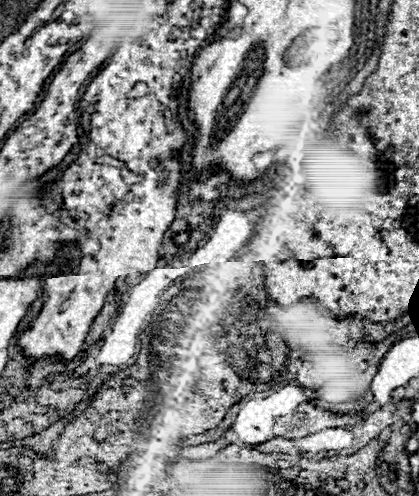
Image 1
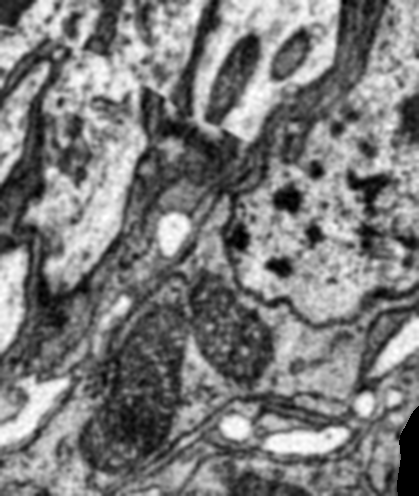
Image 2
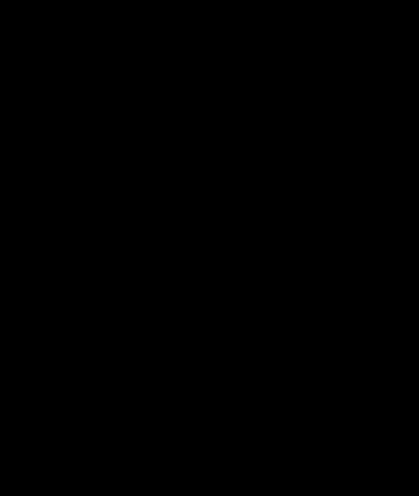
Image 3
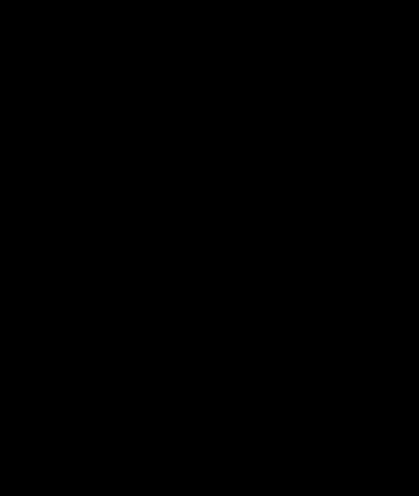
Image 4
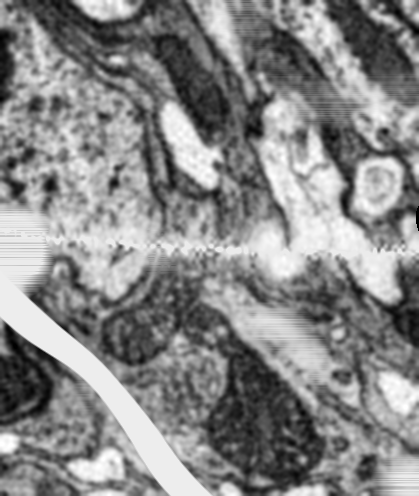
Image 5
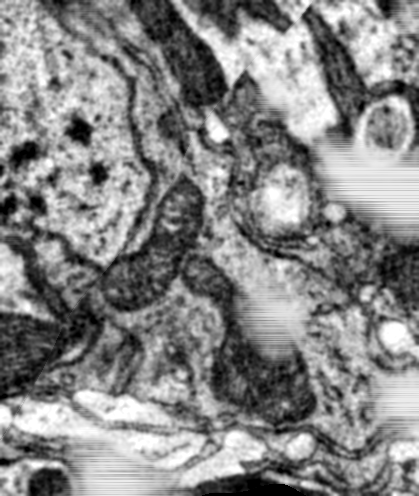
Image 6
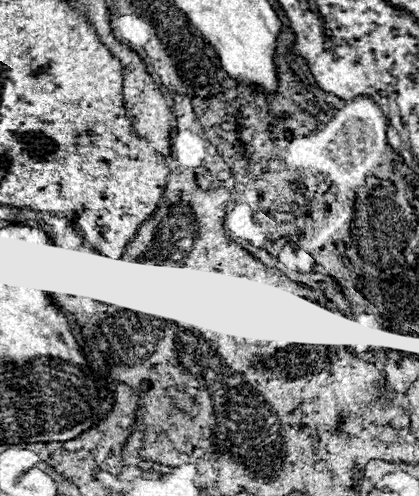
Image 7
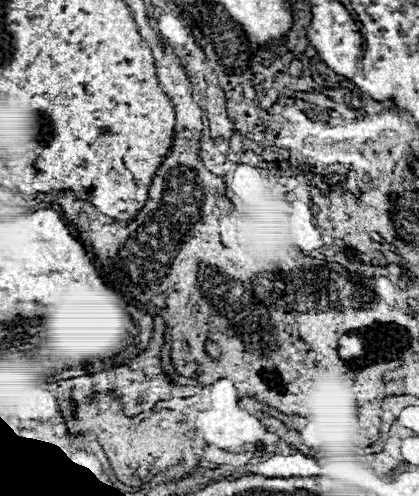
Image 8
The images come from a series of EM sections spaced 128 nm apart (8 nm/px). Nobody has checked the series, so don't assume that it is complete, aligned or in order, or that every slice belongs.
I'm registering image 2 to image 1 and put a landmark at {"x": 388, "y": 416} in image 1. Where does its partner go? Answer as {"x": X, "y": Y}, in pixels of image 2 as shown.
{"x": 367, "y": 412}

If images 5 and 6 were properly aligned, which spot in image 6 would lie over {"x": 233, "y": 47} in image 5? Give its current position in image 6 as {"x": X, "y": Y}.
{"x": 226, "y": 14}

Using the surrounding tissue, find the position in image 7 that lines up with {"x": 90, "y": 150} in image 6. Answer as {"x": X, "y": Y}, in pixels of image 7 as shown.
{"x": 106, "y": 149}

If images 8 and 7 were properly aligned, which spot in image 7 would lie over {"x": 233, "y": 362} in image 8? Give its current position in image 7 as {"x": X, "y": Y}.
{"x": 213, "y": 443}

